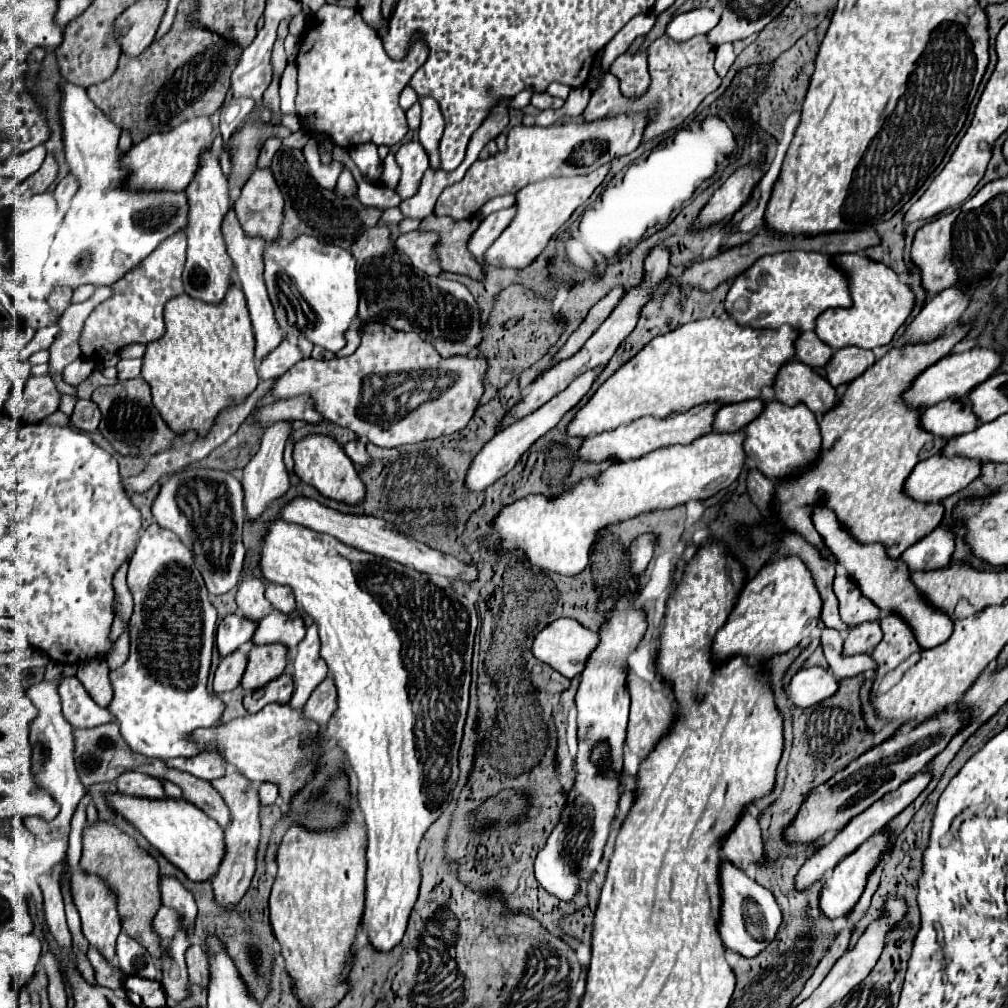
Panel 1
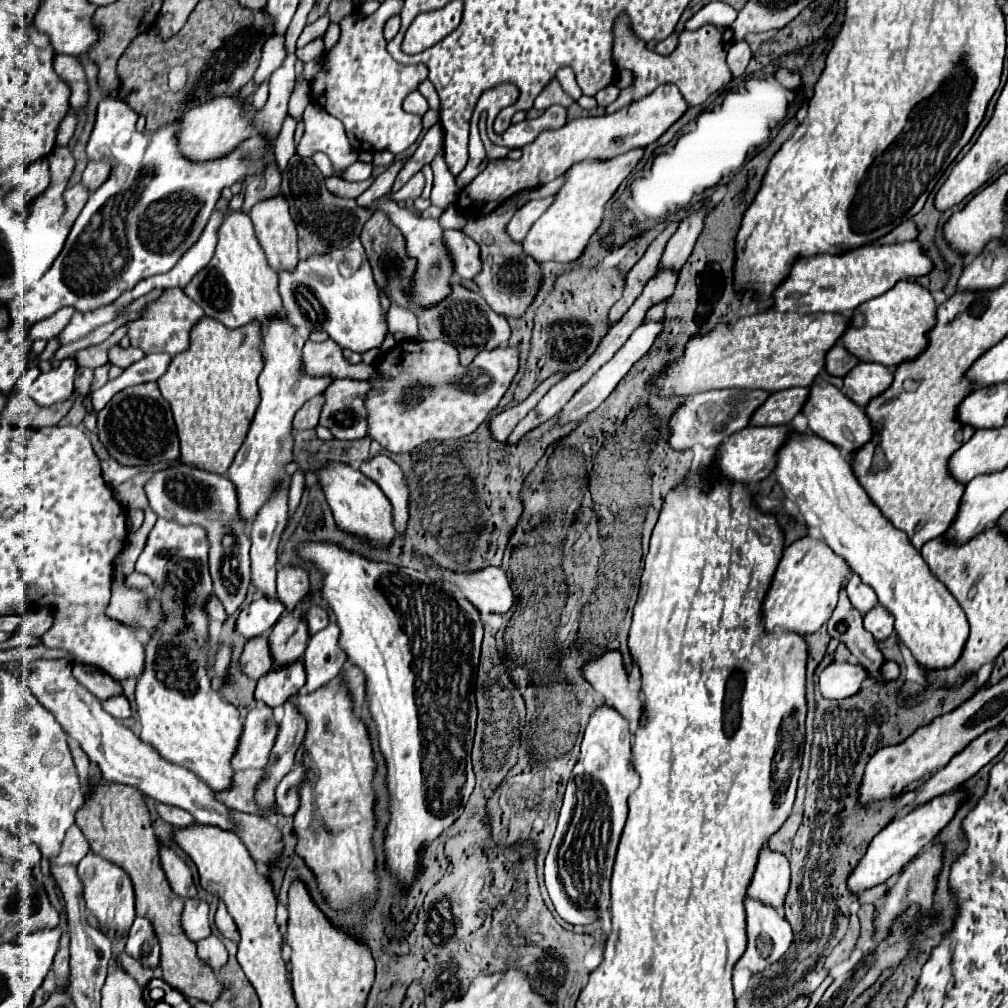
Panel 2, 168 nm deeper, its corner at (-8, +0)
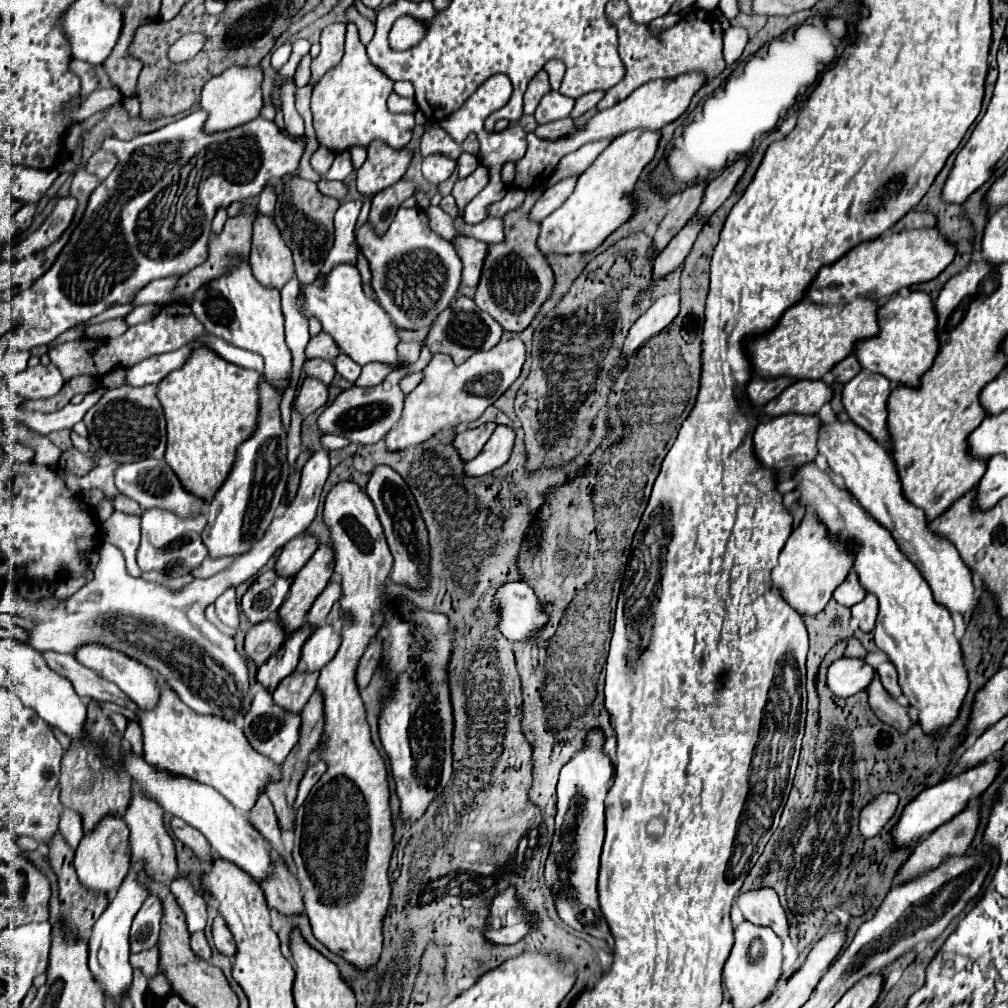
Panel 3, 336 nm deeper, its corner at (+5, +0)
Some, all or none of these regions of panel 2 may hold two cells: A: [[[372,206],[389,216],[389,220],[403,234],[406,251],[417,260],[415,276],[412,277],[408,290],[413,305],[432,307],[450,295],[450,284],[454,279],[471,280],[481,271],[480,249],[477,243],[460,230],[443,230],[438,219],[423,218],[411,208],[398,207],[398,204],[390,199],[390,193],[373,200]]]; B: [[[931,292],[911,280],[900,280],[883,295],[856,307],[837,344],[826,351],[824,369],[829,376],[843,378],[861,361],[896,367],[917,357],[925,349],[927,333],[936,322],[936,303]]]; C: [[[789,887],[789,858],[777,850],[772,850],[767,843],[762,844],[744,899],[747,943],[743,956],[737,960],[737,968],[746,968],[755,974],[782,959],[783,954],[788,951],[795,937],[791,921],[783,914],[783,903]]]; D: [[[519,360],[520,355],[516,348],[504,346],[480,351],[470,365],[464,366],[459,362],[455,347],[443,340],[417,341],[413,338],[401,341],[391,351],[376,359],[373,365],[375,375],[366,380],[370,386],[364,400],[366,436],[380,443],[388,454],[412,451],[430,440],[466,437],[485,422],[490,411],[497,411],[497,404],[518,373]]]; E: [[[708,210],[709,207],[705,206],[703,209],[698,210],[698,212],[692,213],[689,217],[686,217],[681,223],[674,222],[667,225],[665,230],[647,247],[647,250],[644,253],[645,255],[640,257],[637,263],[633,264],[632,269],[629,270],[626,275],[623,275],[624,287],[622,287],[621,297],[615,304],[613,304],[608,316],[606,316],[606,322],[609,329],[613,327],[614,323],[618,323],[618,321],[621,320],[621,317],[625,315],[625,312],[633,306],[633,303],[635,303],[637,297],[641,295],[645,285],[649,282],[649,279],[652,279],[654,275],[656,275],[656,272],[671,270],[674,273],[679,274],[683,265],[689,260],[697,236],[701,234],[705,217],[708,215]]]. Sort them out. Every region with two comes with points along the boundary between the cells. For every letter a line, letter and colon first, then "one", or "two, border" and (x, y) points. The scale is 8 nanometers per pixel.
A: two, border (444, 230), (441, 233), (442, 247), (451, 264), (454, 278)
B: two, border (837, 342), (842, 344), (860, 361)
C: two, border (746, 897), (758, 898), (782, 912)
D: one
E: two, border (680, 223), (664, 244), (657, 263), (657, 271)

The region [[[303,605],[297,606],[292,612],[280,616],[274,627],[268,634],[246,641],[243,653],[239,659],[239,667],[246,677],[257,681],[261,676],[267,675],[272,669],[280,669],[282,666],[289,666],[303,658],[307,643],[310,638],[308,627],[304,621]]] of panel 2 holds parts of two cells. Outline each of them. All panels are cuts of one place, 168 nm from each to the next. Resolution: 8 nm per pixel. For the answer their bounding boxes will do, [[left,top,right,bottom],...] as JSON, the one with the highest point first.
[[268,605,310,669],[239,634,274,681]]

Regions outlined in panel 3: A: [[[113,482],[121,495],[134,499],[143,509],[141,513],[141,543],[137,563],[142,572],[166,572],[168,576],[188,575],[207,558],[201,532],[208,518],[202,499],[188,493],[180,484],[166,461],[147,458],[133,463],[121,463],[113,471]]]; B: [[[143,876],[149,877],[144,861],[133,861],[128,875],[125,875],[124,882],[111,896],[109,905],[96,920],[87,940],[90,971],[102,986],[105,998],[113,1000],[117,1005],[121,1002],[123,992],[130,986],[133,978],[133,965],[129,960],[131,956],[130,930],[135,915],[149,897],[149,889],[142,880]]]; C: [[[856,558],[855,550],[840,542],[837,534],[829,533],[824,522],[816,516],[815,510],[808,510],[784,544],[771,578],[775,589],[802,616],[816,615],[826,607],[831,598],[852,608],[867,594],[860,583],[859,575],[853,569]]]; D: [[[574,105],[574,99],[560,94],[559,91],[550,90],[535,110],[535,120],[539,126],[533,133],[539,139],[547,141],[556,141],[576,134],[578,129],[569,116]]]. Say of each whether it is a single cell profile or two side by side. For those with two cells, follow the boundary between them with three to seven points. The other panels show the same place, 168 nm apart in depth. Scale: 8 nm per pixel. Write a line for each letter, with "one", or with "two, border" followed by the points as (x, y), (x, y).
A: two, border (143, 510), (157, 506), (159, 508), (167, 508), (183, 517), (205, 511)
B: one
C: two, border (852, 567), (835, 587), (832, 597)
D: two, border (568, 116), (553, 120), (539, 125)

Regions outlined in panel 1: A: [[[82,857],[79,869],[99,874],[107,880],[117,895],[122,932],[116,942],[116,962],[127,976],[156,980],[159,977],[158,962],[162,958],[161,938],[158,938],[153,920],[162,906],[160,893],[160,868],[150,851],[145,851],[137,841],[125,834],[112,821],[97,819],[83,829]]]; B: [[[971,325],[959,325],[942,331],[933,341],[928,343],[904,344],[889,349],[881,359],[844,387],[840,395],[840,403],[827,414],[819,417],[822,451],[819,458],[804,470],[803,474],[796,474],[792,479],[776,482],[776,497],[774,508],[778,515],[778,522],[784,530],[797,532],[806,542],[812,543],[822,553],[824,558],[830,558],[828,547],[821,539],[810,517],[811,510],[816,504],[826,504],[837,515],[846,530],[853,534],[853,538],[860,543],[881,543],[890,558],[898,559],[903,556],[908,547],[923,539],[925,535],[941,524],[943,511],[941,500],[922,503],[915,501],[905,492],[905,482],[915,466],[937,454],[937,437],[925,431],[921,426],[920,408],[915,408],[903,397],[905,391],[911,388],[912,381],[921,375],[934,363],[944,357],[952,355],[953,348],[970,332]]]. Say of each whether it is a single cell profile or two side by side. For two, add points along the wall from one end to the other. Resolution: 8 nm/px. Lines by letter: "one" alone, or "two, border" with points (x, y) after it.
A: two, border (122, 932), (124, 931), (134, 938), (157, 962)
B: one

